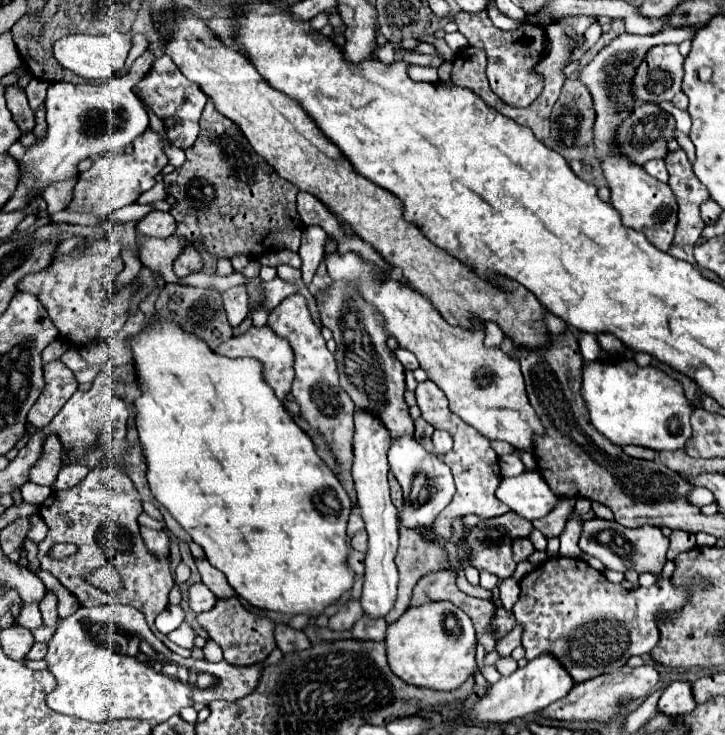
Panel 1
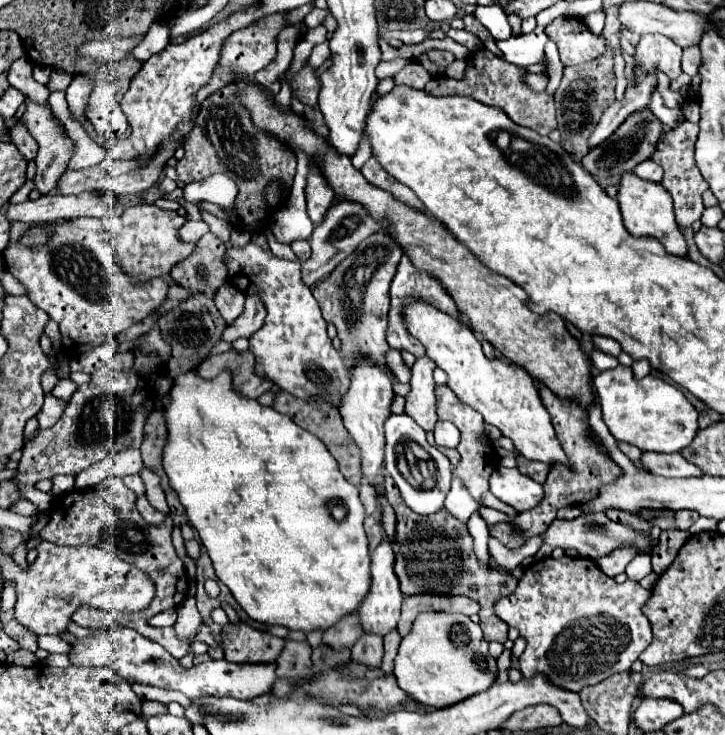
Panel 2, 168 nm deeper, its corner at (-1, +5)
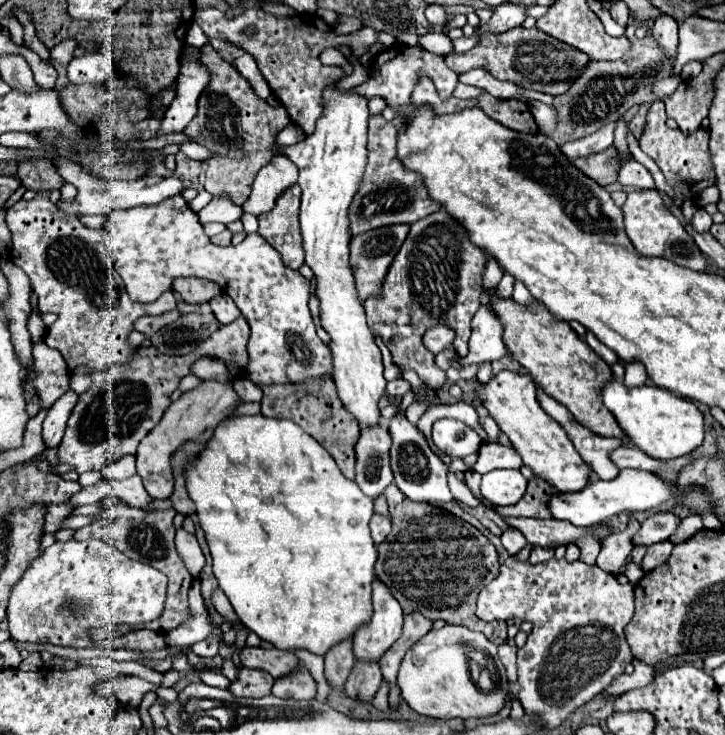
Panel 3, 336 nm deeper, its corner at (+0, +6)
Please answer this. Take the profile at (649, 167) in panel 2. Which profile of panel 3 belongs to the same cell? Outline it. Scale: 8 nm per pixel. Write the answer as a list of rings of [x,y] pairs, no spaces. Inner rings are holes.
[[[627,160],[625,166],[621,166],[617,182],[623,184],[623,186],[639,188],[639,190],[647,190],[647,188],[655,186],[649,170],[643,164],[639,164],[637,160]]]

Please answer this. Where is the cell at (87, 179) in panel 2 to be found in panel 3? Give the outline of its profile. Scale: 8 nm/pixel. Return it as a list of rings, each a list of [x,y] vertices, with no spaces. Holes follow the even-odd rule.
[[[183,56],[177,82],[179,82],[177,96],[171,102],[171,106],[167,108],[167,114],[161,122],[159,136],[171,134],[171,132],[183,132],[187,122],[191,122],[191,118],[195,116],[199,94],[203,92],[203,88],[209,82],[209,74],[207,74],[205,66],[199,62],[199,56],[197,56],[197,60],[189,60],[187,56]]]

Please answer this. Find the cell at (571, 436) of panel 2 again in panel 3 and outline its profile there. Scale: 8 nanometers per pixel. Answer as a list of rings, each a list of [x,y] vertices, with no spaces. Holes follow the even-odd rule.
[[[511,528],[501,534],[501,542],[509,554],[517,554],[527,546],[527,540],[523,538],[523,534],[519,534],[519,530],[511,530]]]

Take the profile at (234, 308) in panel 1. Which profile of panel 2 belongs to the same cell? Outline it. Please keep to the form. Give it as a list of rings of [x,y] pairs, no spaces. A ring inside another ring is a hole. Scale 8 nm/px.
[[[226,281],[216,291],[214,301],[216,301],[216,307],[226,323],[232,323],[244,311],[244,293],[238,287],[234,287],[230,281]]]

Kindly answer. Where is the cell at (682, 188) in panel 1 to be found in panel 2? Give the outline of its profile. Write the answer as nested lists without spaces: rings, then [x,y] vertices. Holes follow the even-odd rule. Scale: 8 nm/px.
[[[684,121],[680,127],[662,131],[662,137],[658,141],[656,153],[652,159],[664,167],[664,179],[662,185],[670,191],[674,199],[674,213],[676,213],[676,223],[680,227],[690,227],[694,221],[700,221],[704,205],[702,205],[702,193],[708,189],[708,183],[704,183],[696,163],[694,163],[694,143],[698,135],[698,125]]]

